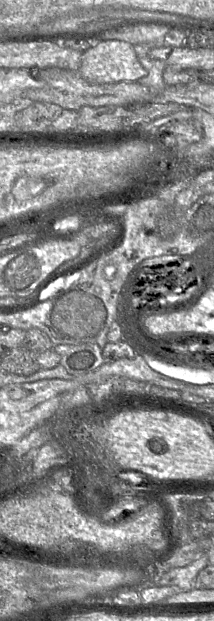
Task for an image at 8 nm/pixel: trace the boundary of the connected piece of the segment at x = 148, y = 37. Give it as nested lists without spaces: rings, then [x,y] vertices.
[[[153,24],[130,27],[125,30],[108,32],[102,41],[119,40],[133,45],[135,48],[163,47],[163,40],[169,30]]]

